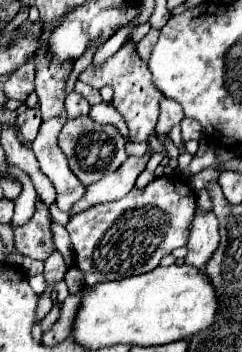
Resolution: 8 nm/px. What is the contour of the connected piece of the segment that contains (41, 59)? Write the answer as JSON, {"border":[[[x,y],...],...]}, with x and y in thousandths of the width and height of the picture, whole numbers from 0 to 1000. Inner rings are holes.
{"border":[[[165,142],[165,153],[149,153],[140,165],[140,188],[149,188],[149,267],[165,278],[174,341],[240,335],[264,313],[273,227],[298,205],[306,176],[231,188],[231,176],[198,165],[198,142]]]}

